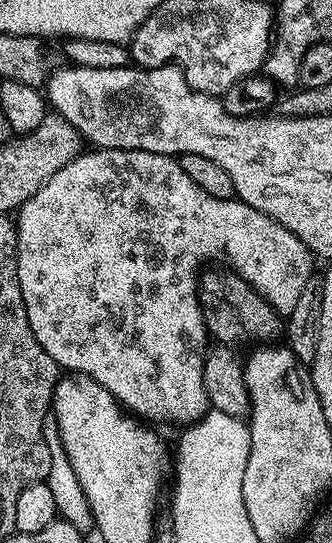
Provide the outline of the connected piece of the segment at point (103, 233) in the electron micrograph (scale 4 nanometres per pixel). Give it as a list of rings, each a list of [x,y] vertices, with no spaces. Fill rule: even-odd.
[[[94,147],[89,151],[79,153],[76,159],[60,167],[60,171],[56,171],[56,175],[52,175],[52,179],[48,179],[48,183],[44,183],[44,187],[40,187],[40,191],[36,191],[36,195],[32,195],[23,203],[16,213],[18,282],[24,307],[28,311],[28,323],[32,327],[32,335],[36,335],[36,343],[40,343],[40,347],[44,347],[48,355],[52,355],[52,359],[59,367],[71,374],[90,377],[96,383],[100,383],[100,387],[111,393],[118,404],[131,414],[147,422],[175,421],[176,424],[182,425],[181,427],[189,427],[208,412],[206,388],[202,378],[202,358],[208,334],[202,318],[202,308],[198,302],[200,270],[207,263],[229,267],[233,272],[240,274],[280,315],[285,315],[292,311],[292,307],[296,307],[304,287],[310,282],[311,277],[315,276],[315,254],[311,253],[300,238],[292,235],[280,223],[276,223],[276,219],[264,215],[264,211],[256,211],[256,207],[248,207],[237,199],[233,201],[216,199],[206,191],[200,191],[200,187],[196,187],[196,183],[188,179],[188,174],[185,173],[177,156],[169,157],[163,153],[135,149]]]

